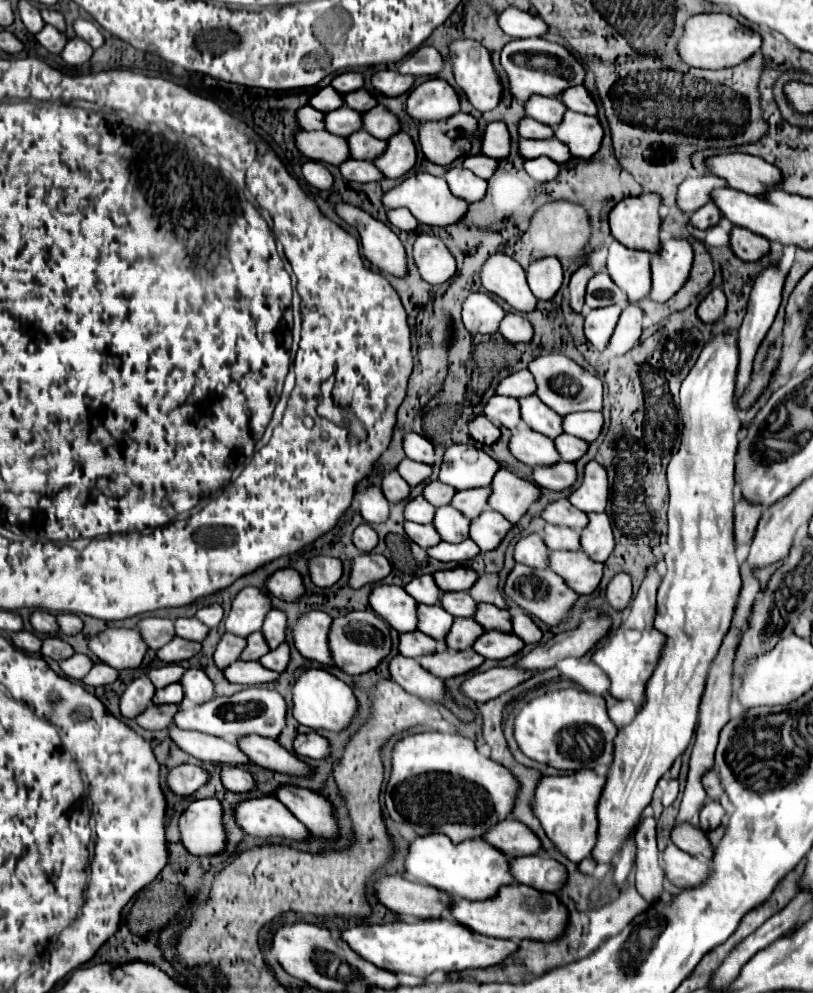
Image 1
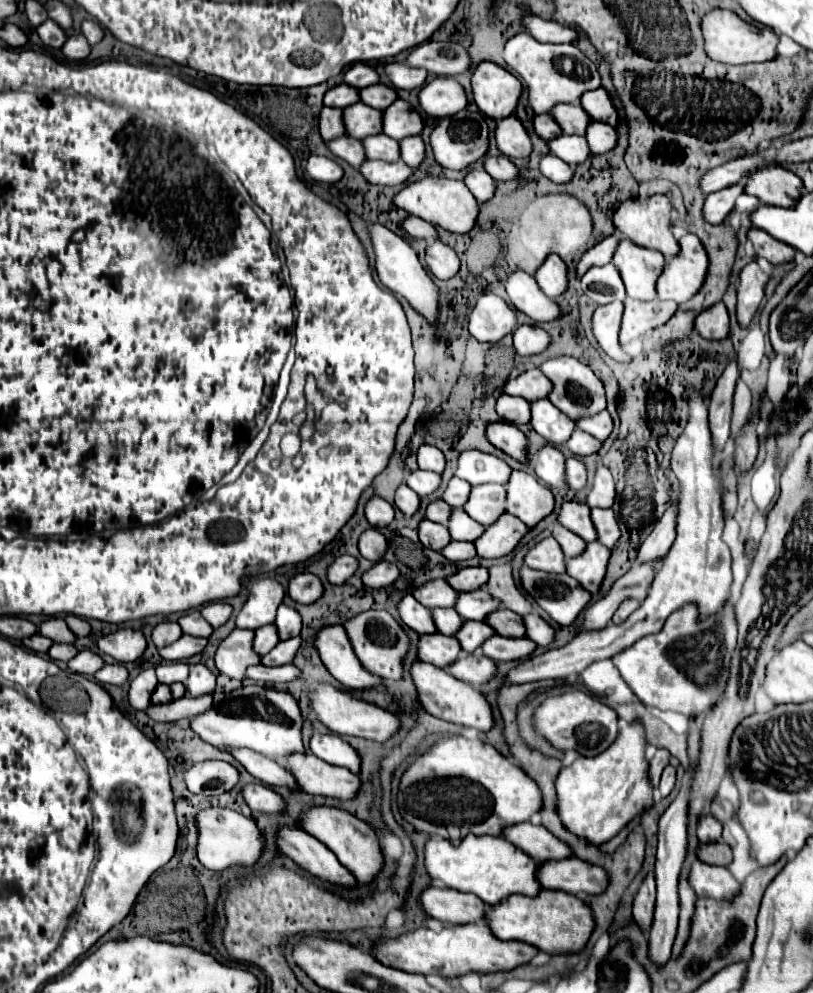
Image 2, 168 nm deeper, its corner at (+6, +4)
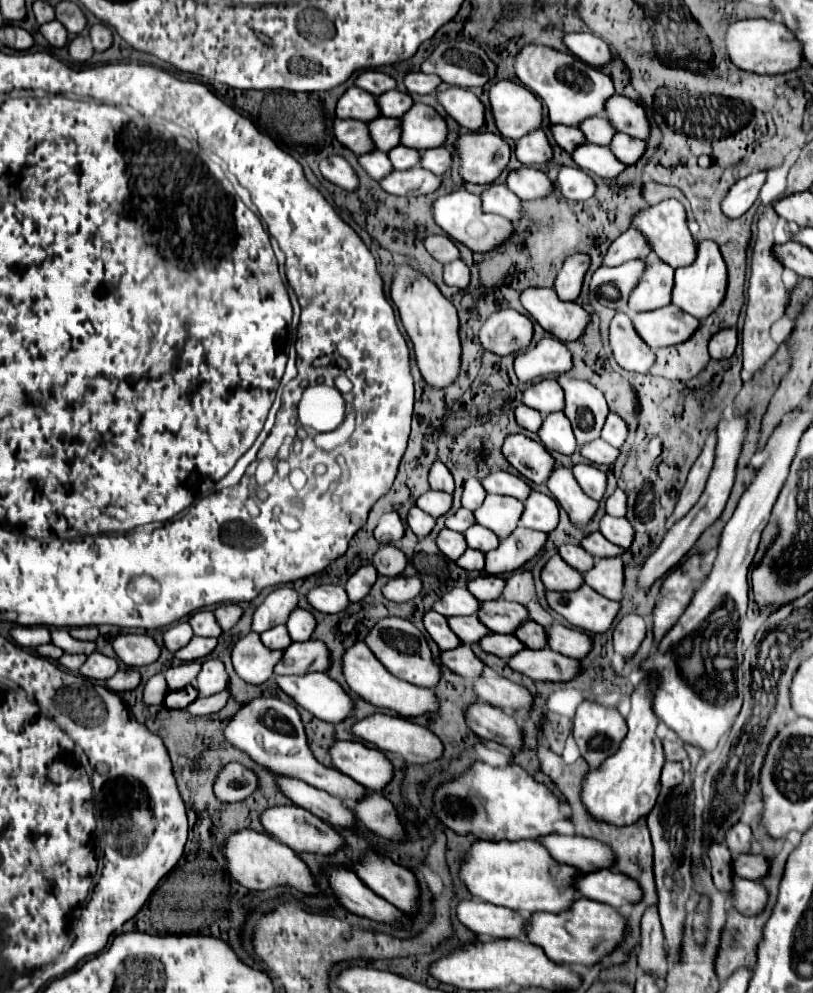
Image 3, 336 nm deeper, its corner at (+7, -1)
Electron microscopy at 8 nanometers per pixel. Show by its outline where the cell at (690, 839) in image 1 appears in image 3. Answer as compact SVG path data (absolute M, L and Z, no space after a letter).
M743 853L741 857L733 859L733 875L743 879L761 879L765 877L765 869L769 869L769 863L763 855L749 855Z

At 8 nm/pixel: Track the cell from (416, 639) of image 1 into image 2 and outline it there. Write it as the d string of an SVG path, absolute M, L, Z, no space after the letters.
M436 634L436 636L420 636L418 642L418 656L422 662L430 662L438 668L446 668L450 664L454 664L460 656L462 648L460 642L454 640L454 636L444 636L444 634Z

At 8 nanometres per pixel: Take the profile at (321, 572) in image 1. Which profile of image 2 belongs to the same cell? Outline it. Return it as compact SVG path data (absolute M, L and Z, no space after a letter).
M340 556L328 570L330 584L344 584L358 570L358 560L354 556Z

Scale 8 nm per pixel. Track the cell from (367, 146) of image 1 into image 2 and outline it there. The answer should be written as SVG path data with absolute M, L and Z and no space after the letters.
M386 134L368 136L362 142L366 148L366 156L370 160L384 160L384 162L398 162L400 160L400 144Z

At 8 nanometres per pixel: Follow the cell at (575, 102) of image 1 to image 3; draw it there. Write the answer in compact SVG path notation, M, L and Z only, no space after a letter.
M613 95L605 103L605 115L617 131L627 133L629 137L647 139L649 121L645 117L645 109L635 101L621 95Z

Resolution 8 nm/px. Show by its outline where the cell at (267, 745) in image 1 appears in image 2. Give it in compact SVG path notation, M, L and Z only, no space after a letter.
M310 752L290 756L282 762L282 766L294 774L300 788L308 794L320 794L336 800L352 800L362 786L360 778L348 768L322 762Z

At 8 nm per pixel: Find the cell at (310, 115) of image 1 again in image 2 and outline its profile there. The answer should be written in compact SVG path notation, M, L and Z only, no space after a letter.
M322 108L318 118L318 128L324 140L334 140L346 134L342 124L342 108Z

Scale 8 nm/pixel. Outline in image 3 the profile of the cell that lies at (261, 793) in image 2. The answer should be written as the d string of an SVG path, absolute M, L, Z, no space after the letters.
M273 805L273 807L267 807L261 813L261 823L263 823L263 827L265 827L265 831L269 835L273 835L281 843L289 845L297 853L307 851L307 853L317 853L317 855L331 855L341 845L341 837L333 831L331 825L327 825L319 817L315 817L313 813L309 813L307 809L297 807L297 805Z

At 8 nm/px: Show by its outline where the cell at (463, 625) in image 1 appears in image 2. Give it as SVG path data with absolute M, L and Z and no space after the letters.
M472 620L464 622L464 626L456 634L456 638L460 640L464 652L474 652L490 636L494 636L494 628L490 628L490 624L486 624L486 622L472 622Z

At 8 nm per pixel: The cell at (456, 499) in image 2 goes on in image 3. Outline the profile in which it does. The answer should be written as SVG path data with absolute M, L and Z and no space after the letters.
M469 479L469 481L465 481L465 485L463 485L463 495L461 495L461 505L465 507L465 509L477 509L481 503L483 503L483 487L481 487L481 483L477 481L477 479Z

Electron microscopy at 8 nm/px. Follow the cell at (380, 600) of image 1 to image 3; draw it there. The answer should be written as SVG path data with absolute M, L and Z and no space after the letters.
M427 611L423 615L423 625L427 629L427 633L431 635L431 639L445 651L445 649L455 649L457 645L461 645L461 641L455 637L455 633L449 629L447 619L441 617L435 611Z

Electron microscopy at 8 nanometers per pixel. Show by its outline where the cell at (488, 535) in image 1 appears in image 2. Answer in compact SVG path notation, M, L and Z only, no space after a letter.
M502 514L496 524L486 528L486 532L474 542L480 558L502 558L508 556L530 528L512 514Z

